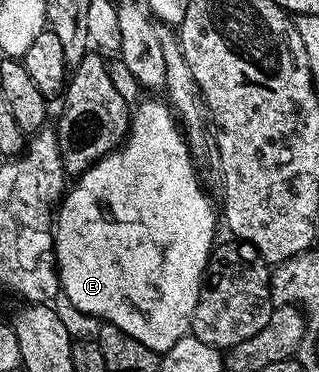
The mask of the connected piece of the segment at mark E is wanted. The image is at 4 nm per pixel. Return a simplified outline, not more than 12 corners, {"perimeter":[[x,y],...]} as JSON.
{"perimeter":[[162,98],[57,207],[62,294],[160,353],[217,207]]}

